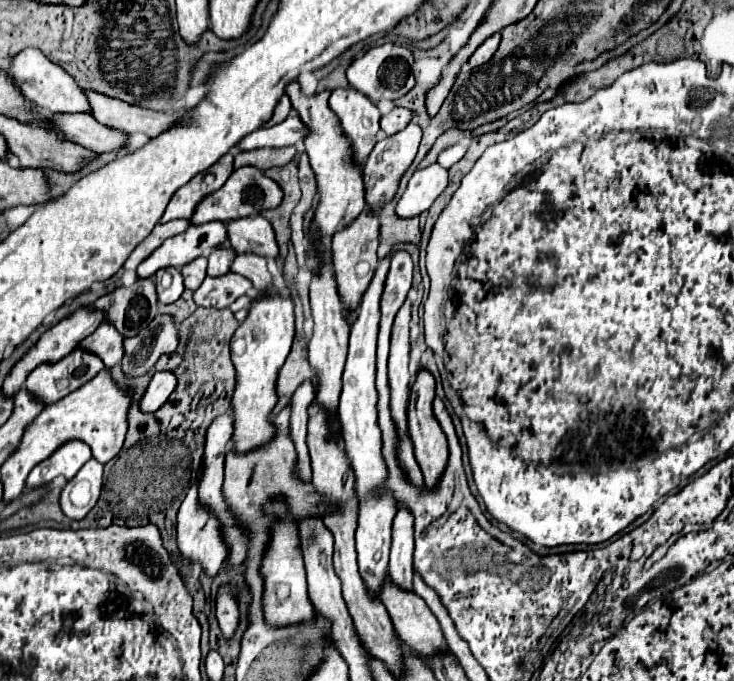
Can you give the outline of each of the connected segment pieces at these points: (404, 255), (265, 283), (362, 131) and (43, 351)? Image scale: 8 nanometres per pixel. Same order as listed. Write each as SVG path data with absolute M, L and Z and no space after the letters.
M397 251L391 257L385 287L381 293L381 321L379 321L379 335L377 335L377 415L379 421L385 417L385 397L387 397L387 351L389 351L389 337L391 325L401 309L409 289L411 289L411 273L413 263L407 251Z
M235 251L231 271L247 277L253 283L255 295L263 295L263 291L273 285L273 279L271 279L271 275L267 271L267 265L265 265L265 257L261 257L261 255Z
M335 89L329 99L331 111L341 119L343 133L353 143L355 161L367 159L377 143L379 111L377 107L357 89Z
M81 307L81 309L77 309L71 317L63 319L63 321L57 323L55 327L47 329L47 331L39 337L39 341L29 349L29 353L23 355L23 357L15 363L15 367L9 371L9 375L5 377L5 381L3 381L3 397L15 397L15 395L21 391L21 387L23 387L27 375L29 375L35 367L39 367L41 363L57 363L59 359L67 357L67 355L81 343L81 339L85 339L87 335L91 335L91 333L101 325L101 321L103 321L103 319L99 319L99 315L95 315L95 311L91 311L91 307Z

